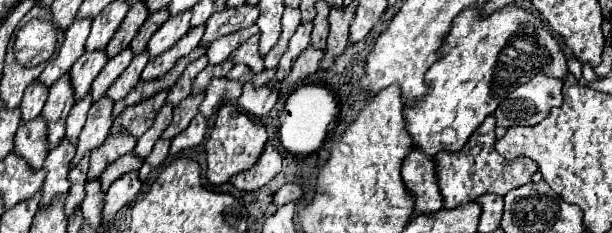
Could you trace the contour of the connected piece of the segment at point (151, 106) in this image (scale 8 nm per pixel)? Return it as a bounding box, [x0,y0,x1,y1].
[111,90,167,138]

